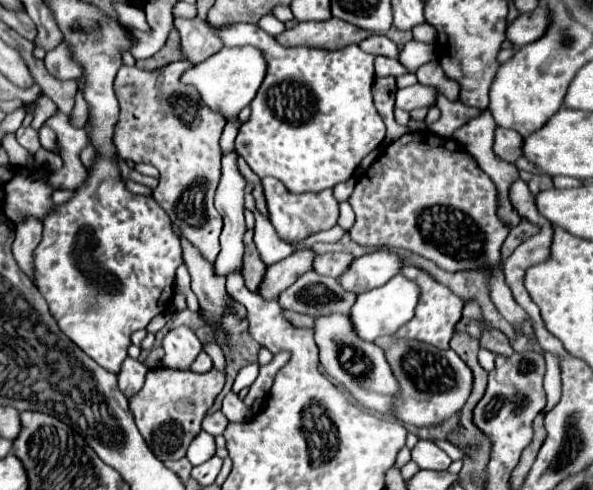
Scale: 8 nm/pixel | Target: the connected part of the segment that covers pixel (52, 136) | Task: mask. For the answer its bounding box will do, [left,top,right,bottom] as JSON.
[40,123,56,151]

